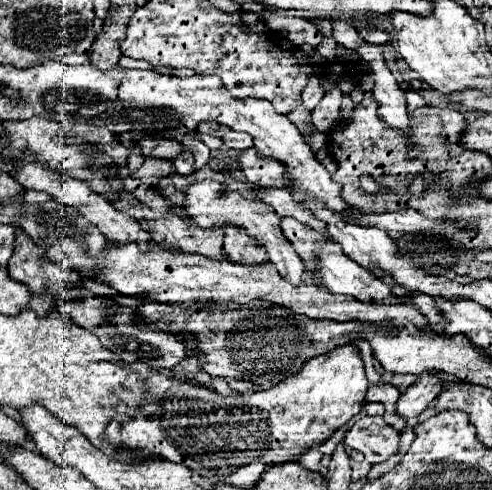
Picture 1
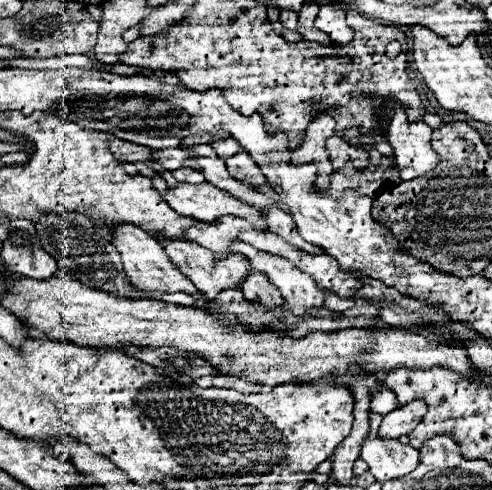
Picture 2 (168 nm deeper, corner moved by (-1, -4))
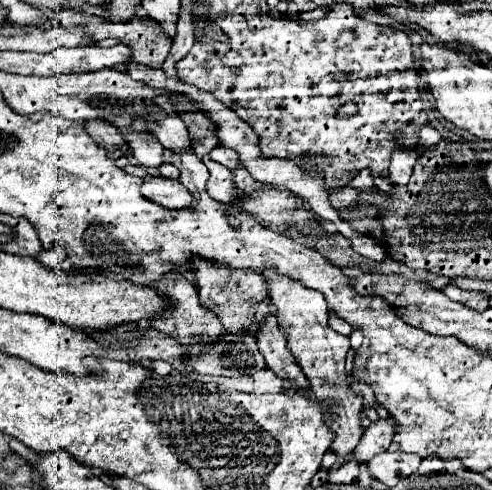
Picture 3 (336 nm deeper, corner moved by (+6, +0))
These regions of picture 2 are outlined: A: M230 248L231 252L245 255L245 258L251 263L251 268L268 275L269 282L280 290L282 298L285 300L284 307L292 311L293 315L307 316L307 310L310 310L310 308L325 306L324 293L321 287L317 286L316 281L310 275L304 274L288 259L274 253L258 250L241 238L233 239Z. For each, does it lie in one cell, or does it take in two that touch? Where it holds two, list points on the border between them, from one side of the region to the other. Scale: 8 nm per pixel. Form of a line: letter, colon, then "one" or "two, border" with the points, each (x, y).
A: one

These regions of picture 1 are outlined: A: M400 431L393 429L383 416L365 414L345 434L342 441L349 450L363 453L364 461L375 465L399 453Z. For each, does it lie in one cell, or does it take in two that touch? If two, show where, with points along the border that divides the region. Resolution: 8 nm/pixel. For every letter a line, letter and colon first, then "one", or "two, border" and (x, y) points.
A: one

